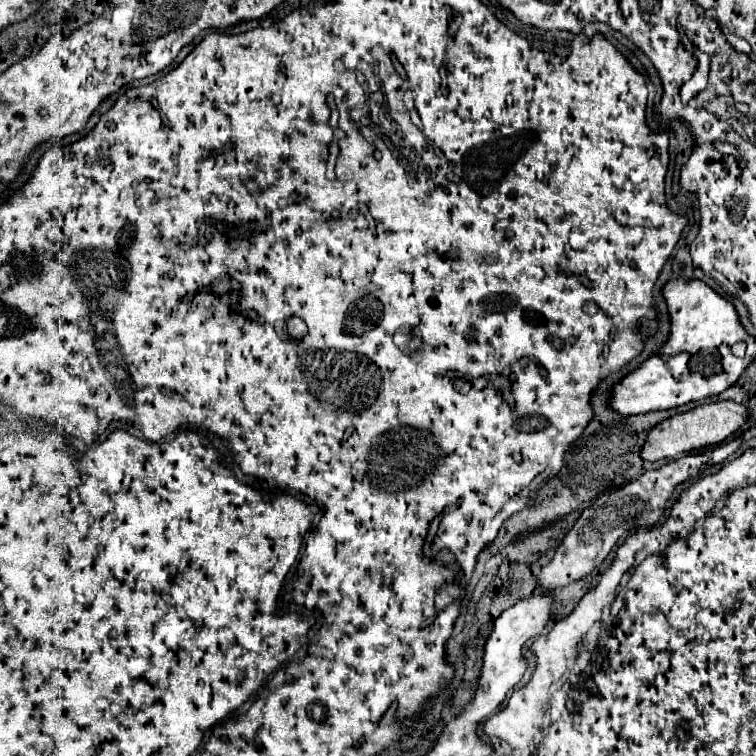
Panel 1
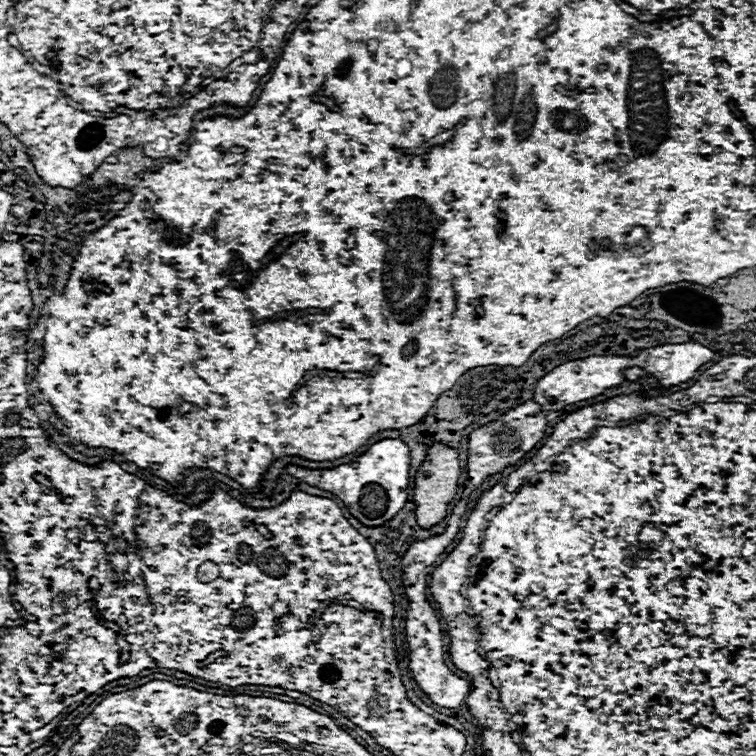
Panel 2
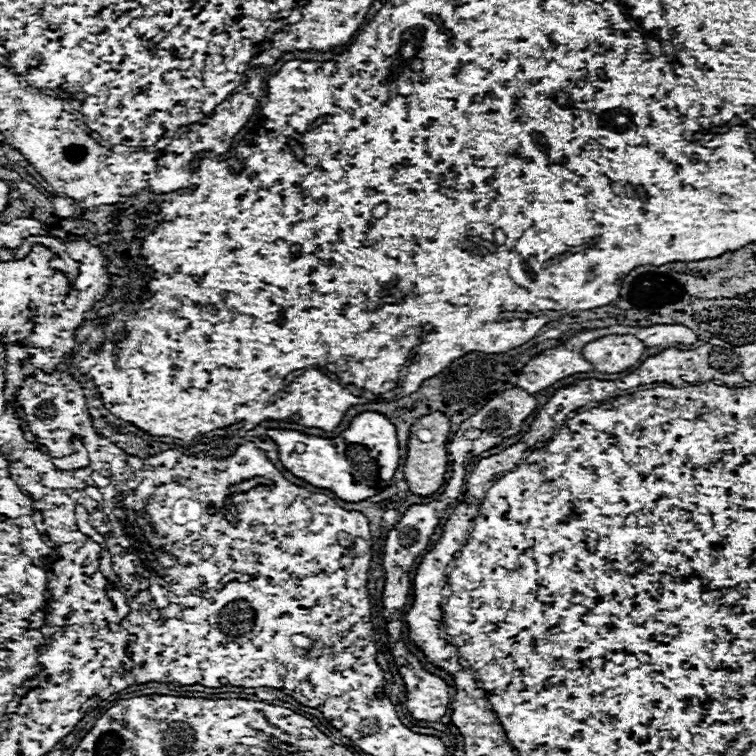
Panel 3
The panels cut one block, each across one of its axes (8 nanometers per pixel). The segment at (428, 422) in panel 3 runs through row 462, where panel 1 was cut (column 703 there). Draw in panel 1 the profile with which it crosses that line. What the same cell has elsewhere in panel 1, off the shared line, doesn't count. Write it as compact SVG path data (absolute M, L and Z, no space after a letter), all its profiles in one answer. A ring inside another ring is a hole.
M712 402L712 404L702 404L696 406L684 414L674 414L668 420L662 420L648 432L646 442L640 450L640 458L644 462L656 462L664 458L678 458L690 450L700 450L706 446L714 446L730 438L742 424L746 422L746 406L738 402Z

